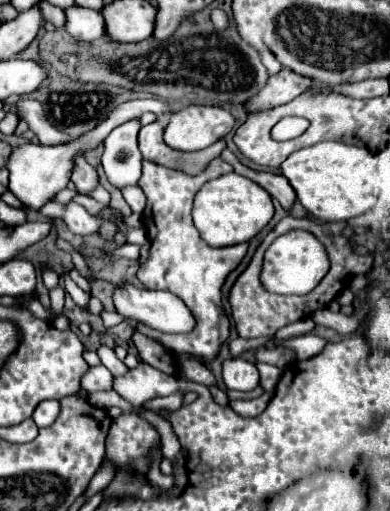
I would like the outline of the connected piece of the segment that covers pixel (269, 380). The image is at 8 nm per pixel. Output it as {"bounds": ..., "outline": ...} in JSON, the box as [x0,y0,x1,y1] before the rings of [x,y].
{"bounds":[257,363,279,391],"outline":[[[257,363],[257,369],[261,373],[261,385],[265,391],[275,391],[277,381],[279,381],[279,367]]]}

